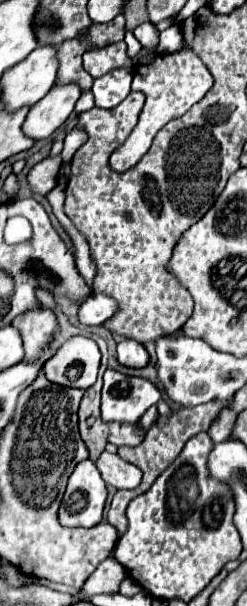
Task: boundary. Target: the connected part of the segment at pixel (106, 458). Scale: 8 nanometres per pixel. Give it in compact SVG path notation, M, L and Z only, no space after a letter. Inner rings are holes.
M108 451L100 455L100 459L96 461L96 467L102 479L106 481L106 485L112 485L116 489L134 489L142 479L140 469L136 469L132 463L124 461L118 455L110 455Z

